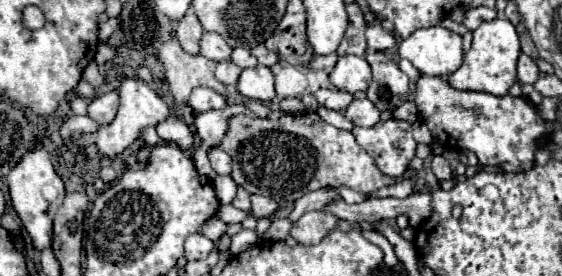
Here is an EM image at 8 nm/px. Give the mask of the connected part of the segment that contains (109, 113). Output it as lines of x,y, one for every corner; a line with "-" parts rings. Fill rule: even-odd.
116,90
94,98
94,100
90,102
90,106
88,106
88,116
90,116
92,120
96,120
98,124
102,124
102,126
110,124
110,122
114,120
116,112
118,112
118,98
120,98
120,96
118,96

